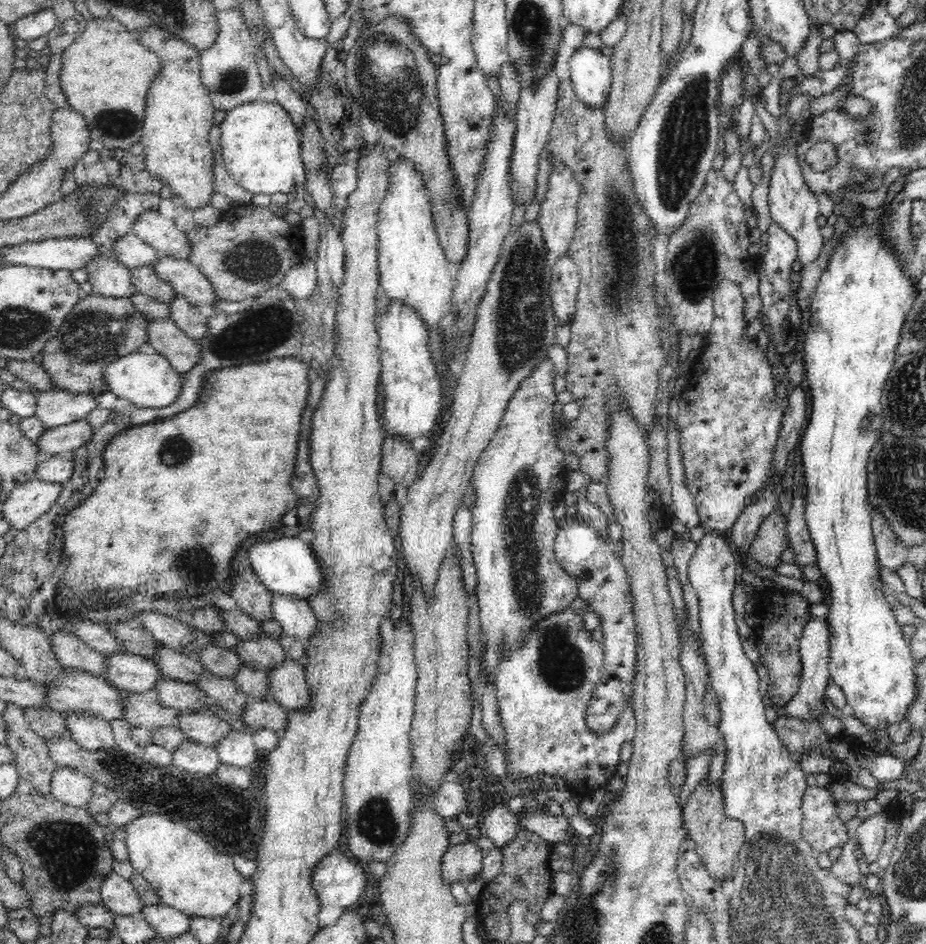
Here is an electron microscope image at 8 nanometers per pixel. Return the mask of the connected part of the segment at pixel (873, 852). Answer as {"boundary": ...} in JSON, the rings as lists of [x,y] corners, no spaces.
{"boundary":[[[878,813],[870,817],[866,822],[861,822],[855,832],[855,846],[863,854],[863,860],[869,865],[879,858],[882,842],[884,842],[886,832],[886,813]]]}

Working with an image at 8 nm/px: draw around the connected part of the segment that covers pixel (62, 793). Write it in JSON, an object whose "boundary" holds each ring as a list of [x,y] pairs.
{"boundary":[[[58,767],[51,780],[51,796],[63,804],[86,808],[92,800],[94,782],[78,770]]]}

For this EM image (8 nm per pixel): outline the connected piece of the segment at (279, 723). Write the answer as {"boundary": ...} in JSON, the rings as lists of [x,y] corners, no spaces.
{"boundary":[[[251,697],[247,700],[240,717],[242,721],[254,730],[268,728],[276,734],[286,730],[288,724],[287,709],[271,699]]]}

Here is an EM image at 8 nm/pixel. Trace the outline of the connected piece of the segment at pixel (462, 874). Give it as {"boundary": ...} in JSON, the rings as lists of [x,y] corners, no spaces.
{"boundary":[[[475,842],[450,845],[442,858],[442,875],[448,883],[464,883],[470,876],[478,875],[482,870],[482,851]]]}

